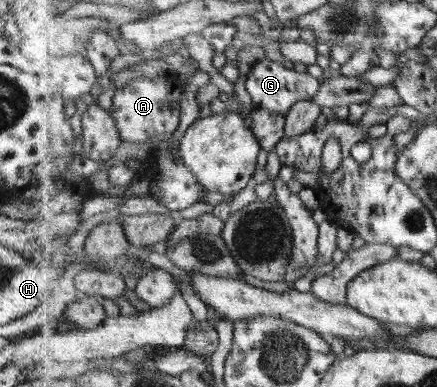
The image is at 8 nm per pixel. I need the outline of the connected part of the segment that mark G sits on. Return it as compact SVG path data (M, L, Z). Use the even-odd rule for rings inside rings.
M264 59L255 63L250 70L245 81L245 87L257 107L286 116L296 102L314 99L322 89L322 81L312 77L307 72L298 73L294 69L285 69L281 62Z

